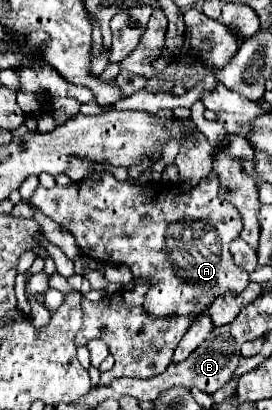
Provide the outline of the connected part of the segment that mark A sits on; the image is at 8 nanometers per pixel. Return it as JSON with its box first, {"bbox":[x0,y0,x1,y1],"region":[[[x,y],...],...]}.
{"bbox":[30,175,250,317],"region":[[[102,175],[102,181],[94,187],[86,183],[74,183],[68,187],[38,187],[30,203],[46,217],[54,219],[60,227],[68,229],[80,247],[80,251],[102,263],[124,263],[132,269],[136,281],[150,285],[148,297],[144,297],[144,311],[150,317],[176,317],[176,315],[200,315],[224,293],[242,293],[250,283],[250,273],[238,267],[230,255],[230,241],[240,235],[242,219],[238,209],[218,199],[218,179],[214,175],[204,177],[192,191],[184,193],[178,187],[134,187],[130,183],[116,181],[112,175]]]}

